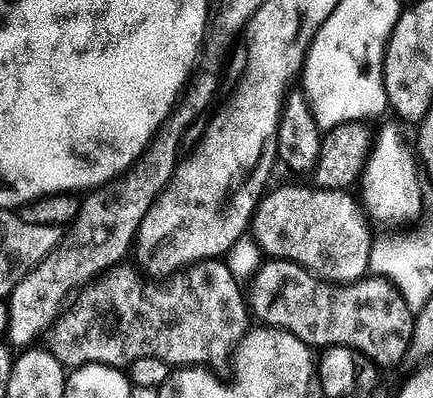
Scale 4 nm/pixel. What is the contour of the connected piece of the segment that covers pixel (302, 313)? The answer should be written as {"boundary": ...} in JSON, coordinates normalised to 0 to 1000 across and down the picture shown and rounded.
{"boundary":[[[624,651],[607,658],[575,704],[573,769],[580,794],[598,814],[674,837],[693,857],[702,857],[711,874],[801,872],[827,884],[838,905],[852,907],[873,927],[924,920],[956,869],[958,784],[947,781],[926,736],[889,696],[848,696],[829,711],[771,724],[744,711],[716,681],[704,681],[674,656]]]}

